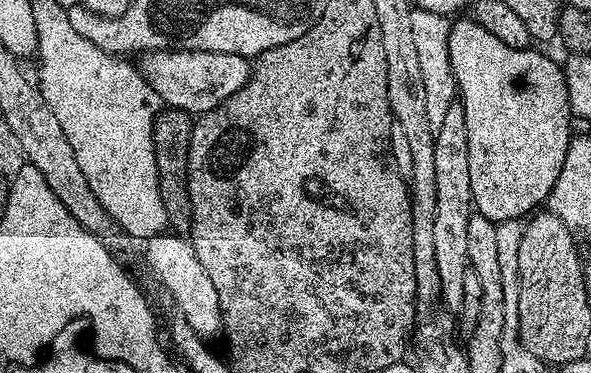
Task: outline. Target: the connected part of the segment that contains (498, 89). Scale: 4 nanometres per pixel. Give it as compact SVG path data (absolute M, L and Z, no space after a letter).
M472 18L461 20L458 24L454 23L449 30L451 70L457 79L459 102L463 106L463 114L467 118L467 163L471 169L473 206L476 215L487 218L498 225L509 221L520 221L520 216L526 215L525 217L528 217L530 214L536 213L548 201L551 190L559 178L559 170L563 170L563 162L567 158L567 150L569 149L569 137L571 135L569 120L571 121L571 113L569 110L569 91L565 81L565 69L560 63L556 64L551 57L544 56L541 52L533 51L532 47L512 48L503 42L499 42L499 38L495 38L495 34L490 34L489 31L483 30L483 26L479 26L476 20Z

